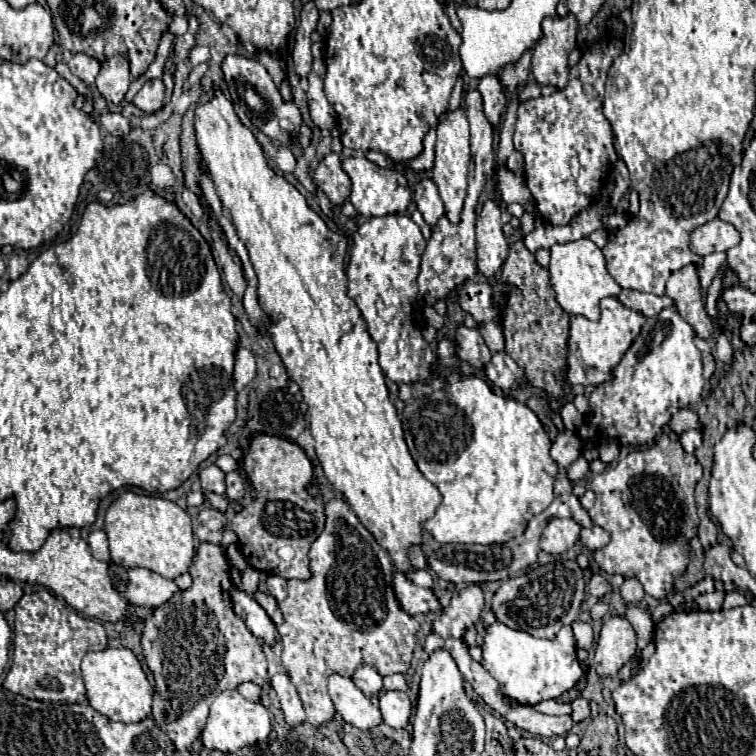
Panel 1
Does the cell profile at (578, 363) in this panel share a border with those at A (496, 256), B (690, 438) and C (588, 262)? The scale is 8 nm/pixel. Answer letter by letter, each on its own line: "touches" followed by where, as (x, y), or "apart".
A: apart
B: apart
C: touches (599, 309)

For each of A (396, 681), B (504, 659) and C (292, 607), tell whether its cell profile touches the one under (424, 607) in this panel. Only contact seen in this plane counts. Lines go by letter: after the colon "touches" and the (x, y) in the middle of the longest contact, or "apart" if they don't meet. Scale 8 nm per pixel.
A: apart
B: apart
C: touches (399, 601)

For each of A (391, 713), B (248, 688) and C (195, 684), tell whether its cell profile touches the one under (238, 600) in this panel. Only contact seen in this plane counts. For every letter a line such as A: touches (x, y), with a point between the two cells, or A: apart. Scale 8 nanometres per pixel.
A: apart
B: apart
C: touches (241, 617)

